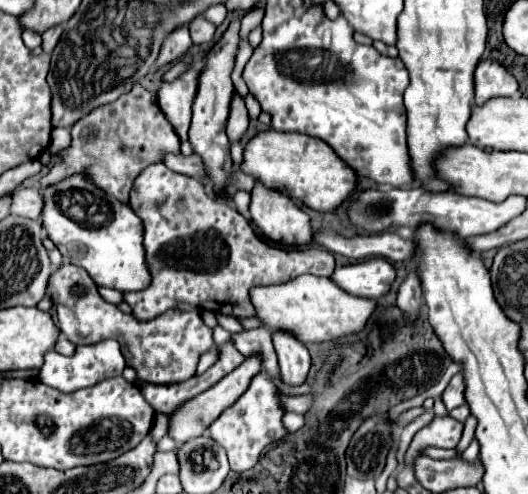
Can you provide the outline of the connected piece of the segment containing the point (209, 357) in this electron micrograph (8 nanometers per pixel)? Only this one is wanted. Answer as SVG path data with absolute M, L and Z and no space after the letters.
M213 346L209 352L205 352L205 354L201 356L199 366L197 366L197 374L203 374L209 366L213 366L213 364L217 362L217 358L219 358L219 346Z

